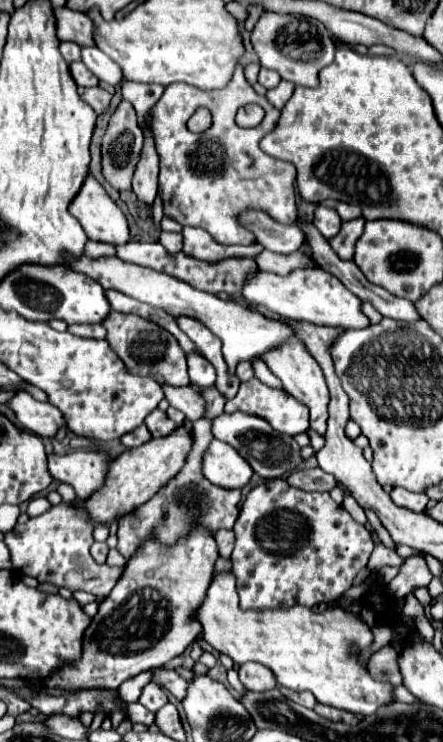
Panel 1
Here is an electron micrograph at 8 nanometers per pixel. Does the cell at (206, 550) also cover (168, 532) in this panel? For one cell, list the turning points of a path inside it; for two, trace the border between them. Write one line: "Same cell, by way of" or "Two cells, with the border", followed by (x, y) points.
Two cells, with the border (150, 538), (155, 537), (157, 541), (162, 541), (164, 544), (174, 545), (178, 540), (186, 536), (193, 527), (201, 526)

